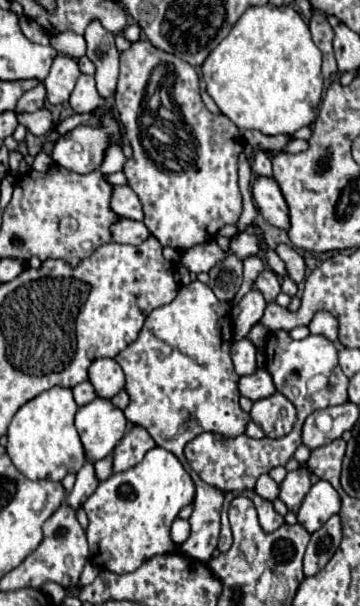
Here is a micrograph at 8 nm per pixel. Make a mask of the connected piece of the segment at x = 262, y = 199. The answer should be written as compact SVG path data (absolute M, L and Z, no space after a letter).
M257 177L253 181L253 199L259 207L259 213L275 227L289 229L289 217L287 217L287 201L279 189L279 185L273 179Z

